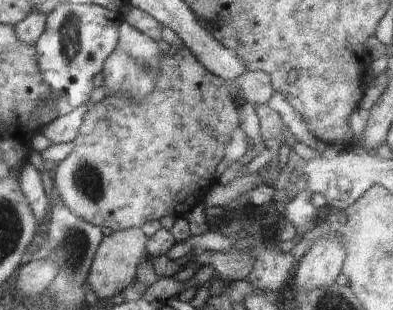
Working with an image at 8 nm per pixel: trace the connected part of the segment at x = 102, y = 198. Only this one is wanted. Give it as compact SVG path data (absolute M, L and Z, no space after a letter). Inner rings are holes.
M188 47L160 53L154 90L142 104L132 104L120 94L118 100L104 100L100 96L91 105L92 116L83 116L79 134L73 140L74 150L51 172L55 196L80 220L113 231L141 228L143 224L152 224L152 220L168 220L168 216L185 217L194 208L205 205L208 190L220 180L218 164L234 132L244 128L240 95L240 86L235 81L209 73Z

